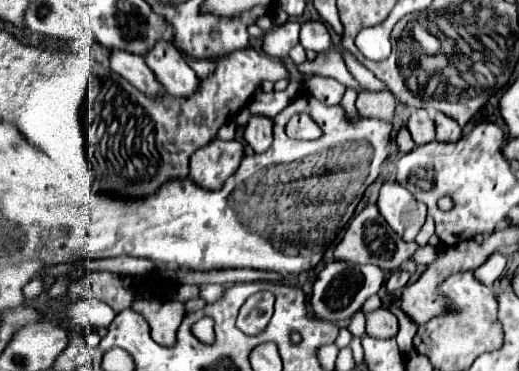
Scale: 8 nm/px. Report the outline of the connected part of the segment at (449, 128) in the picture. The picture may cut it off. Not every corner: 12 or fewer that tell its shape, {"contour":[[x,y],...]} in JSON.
{"contour":[[443,113],[435,115],[439,141],[455,141],[461,127]]}

